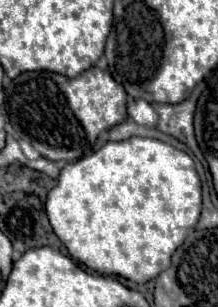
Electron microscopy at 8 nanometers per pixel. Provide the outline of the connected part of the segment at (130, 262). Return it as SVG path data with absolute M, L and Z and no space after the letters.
M133 136L123 142L107 142L101 150L67 164L57 178L57 186L47 194L45 210L57 238L75 260L99 274L113 274L145 284L171 264L175 248L183 244L189 228L199 222L201 180L195 162L185 152L153 138Z

